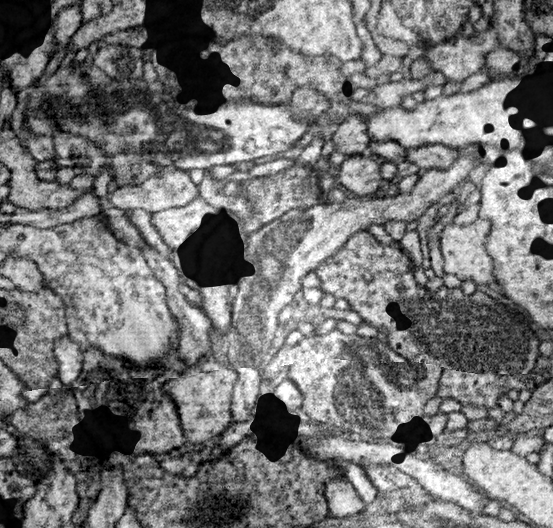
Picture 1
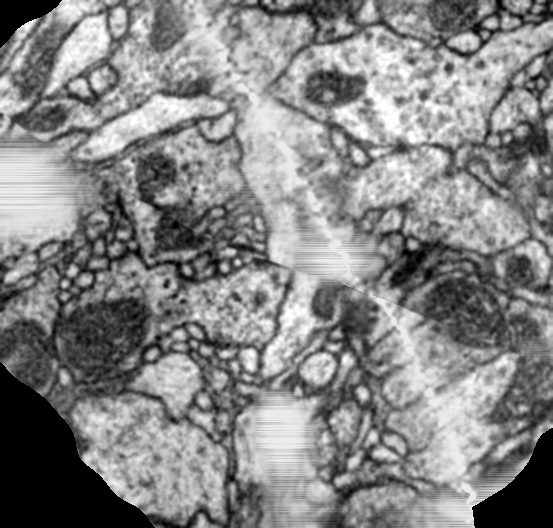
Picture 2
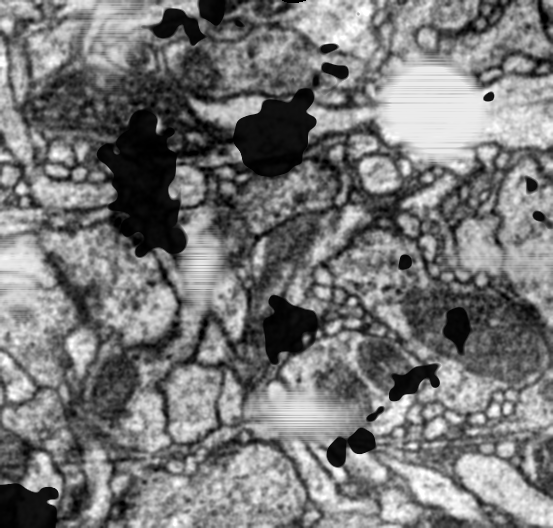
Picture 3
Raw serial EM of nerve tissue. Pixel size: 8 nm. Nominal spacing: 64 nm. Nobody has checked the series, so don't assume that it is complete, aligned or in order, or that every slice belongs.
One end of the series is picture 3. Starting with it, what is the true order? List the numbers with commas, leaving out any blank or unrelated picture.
3, 1, 2

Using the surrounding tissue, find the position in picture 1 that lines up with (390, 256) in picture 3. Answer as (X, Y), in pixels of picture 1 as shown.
(376, 258)

